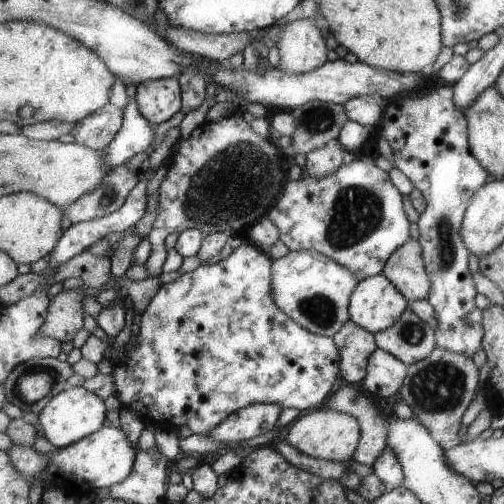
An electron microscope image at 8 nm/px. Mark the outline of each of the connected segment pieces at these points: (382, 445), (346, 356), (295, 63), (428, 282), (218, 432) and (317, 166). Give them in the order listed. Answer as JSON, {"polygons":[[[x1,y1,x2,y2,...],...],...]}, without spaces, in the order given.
{"polygons":[[[346,385,330,398,328,408,359,418,362,434,354,460,373,468,387,450,389,417,383,414,381,405,377,406,369,399,364,392]],[[349,318,334,340,341,350,342,378,348,384,359,384,367,377,371,354,378,350,375,334]],[[311,18,289,22,277,44,280,54,278,68,287,74,305,74,323,66,330,50,326,34]],[[411,238,392,258,383,273,404,294,408,302,427,300,432,289,432,279,424,258,424,246,419,238]],[[281,404,250,405,231,414,221,426,213,428,208,436,225,444,237,444,237,442,261,436,277,428,284,410]],[[328,143,326,146,313,150,306,155,303,175,317,176,317,178,329,176,329,174,339,170,348,159,350,159,348,151,340,144]]]}

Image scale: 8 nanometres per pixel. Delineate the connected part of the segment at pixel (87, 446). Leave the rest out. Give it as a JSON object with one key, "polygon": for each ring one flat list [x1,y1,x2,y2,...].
{"polygon":[[110,425,108,428,101,428,77,442,73,442,71,446,65,448,56,448,56,451,50,456,41,456,29,446,21,446,21,444,11,443,8,451,13,466,29,480,31,486,34,482,39,481,42,489,59,488,65,494,74,497,83,496,79,492,83,492,83,484,91,488,93,492,96,488,108,488,124,482,125,478,133,472,133,464,137,457,138,450,129,442,127,434,121,428]]}

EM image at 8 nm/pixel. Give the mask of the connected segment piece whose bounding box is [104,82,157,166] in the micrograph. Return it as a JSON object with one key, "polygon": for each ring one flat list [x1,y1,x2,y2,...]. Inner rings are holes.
{"polygon":[[129,82,124,84,127,103,123,107,124,124,120,134,107,148,105,148,105,160,111,166,122,166,136,154,145,152,154,146,157,138,155,129,151,128,151,122,140,112,136,100,137,86]]}

